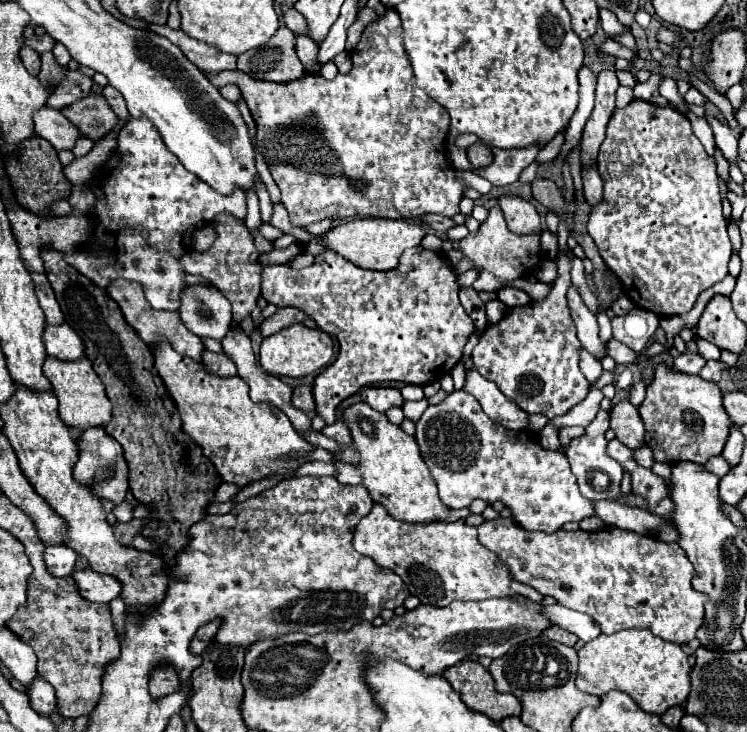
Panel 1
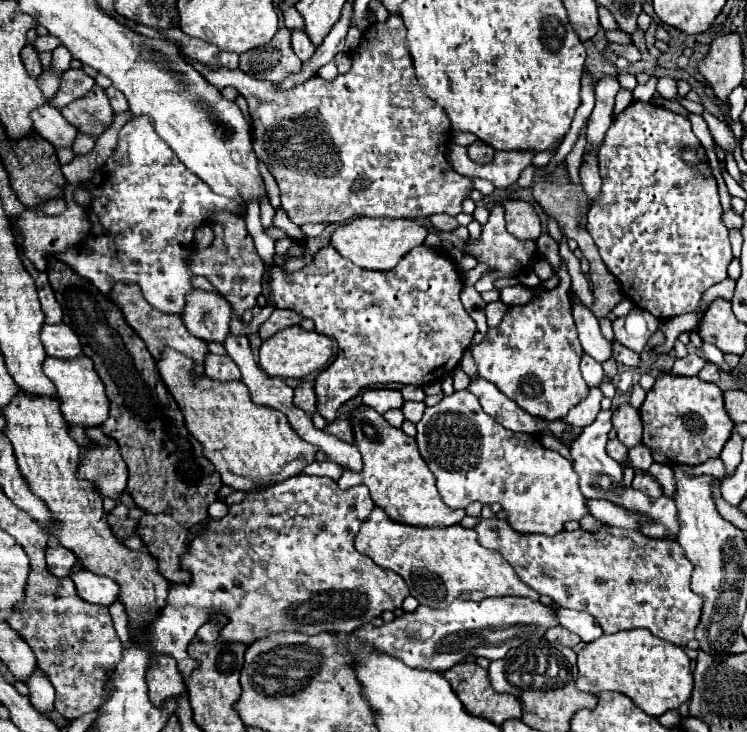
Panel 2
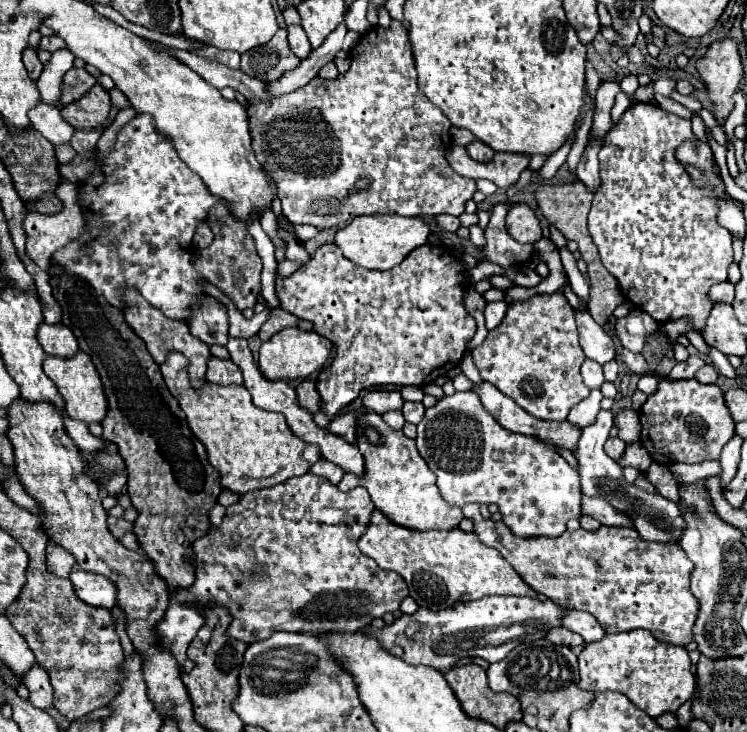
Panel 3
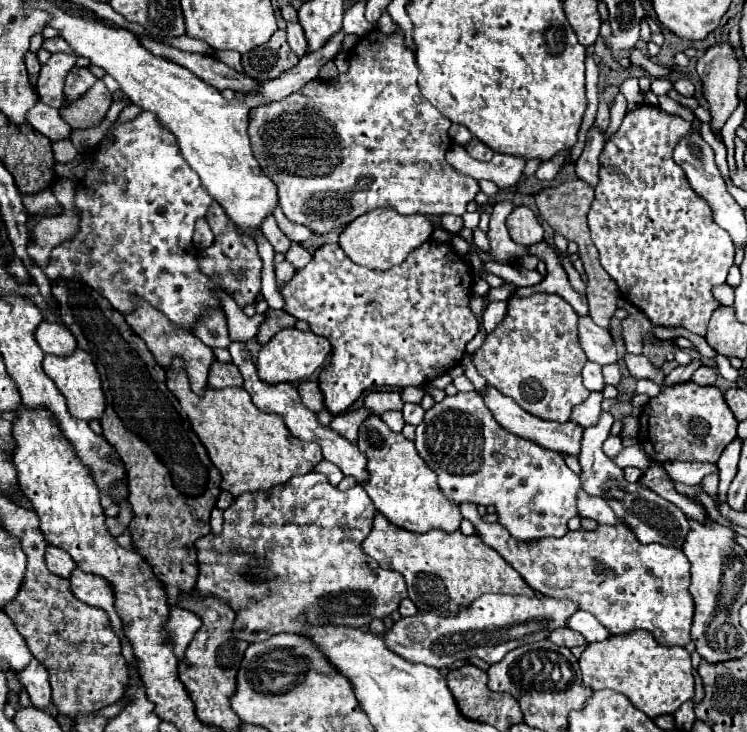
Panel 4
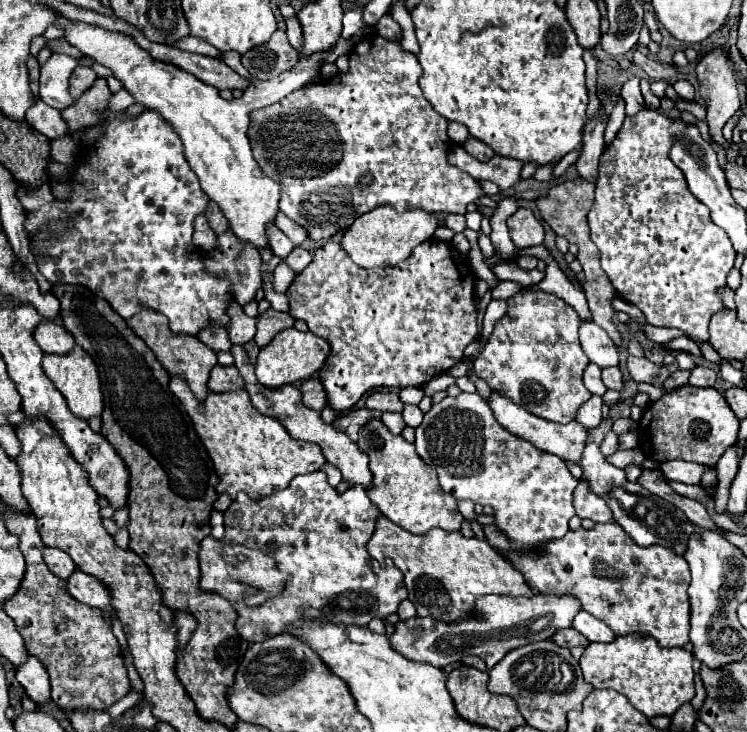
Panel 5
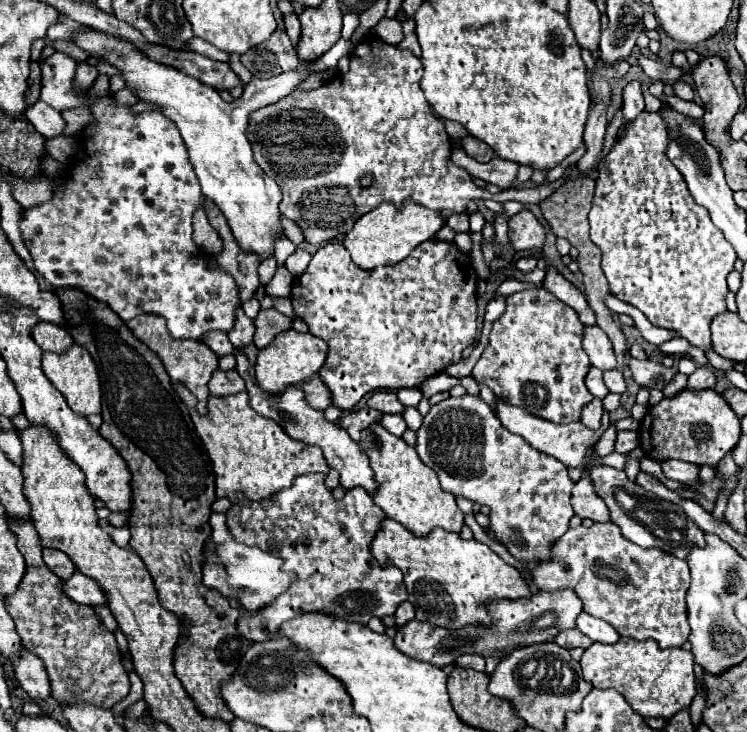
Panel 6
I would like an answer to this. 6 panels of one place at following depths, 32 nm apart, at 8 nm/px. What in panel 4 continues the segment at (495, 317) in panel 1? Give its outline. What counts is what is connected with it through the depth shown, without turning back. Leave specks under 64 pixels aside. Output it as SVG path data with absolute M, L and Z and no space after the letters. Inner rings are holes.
M490 302L486 306L486 310L484 310L484 322L482 322L486 334L490 334L496 328L496 324L500 324L500 320L504 318L504 314L506 314L506 302Z

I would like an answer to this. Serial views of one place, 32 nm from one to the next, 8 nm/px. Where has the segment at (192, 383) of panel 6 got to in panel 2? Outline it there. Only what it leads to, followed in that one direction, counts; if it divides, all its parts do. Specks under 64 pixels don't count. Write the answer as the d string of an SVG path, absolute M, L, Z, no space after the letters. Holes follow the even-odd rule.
M116 284L114 288L114 300L118 302L118 306L122 308L124 312L124 318L126 322L134 328L134 332L146 342L150 354L154 356L154 360L160 360L162 358L162 352L166 348L174 348L182 354L186 354L192 362L194 362L194 368L192 368L192 376L202 376L204 374L204 360L206 360L206 354L208 354L208 346L204 344L204 340L196 340L196 336L192 336L188 332L188 328L184 326L184 322L180 320L180 316L164 316L164 312L152 308L140 288L136 286L128 286L128 284Z

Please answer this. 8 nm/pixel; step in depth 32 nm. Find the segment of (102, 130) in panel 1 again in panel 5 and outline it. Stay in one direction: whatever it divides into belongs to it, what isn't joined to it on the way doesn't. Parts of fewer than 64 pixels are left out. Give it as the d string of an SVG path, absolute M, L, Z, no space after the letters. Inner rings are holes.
M98 78L90 90L86 90L80 100L72 106L62 110L62 118L68 124L68 132L78 132L90 126L96 126L100 122L100 112L102 108L108 106L112 92L108 90L106 78Z

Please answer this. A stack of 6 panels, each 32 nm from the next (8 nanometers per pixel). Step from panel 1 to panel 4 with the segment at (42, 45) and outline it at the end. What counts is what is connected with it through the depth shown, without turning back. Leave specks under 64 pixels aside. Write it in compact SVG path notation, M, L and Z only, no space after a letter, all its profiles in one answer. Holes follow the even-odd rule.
M50 38L50 40L44 40L44 48L46 48L48 52L68 52L68 54L74 54L74 56L76 56L76 52L66 44L64 38Z

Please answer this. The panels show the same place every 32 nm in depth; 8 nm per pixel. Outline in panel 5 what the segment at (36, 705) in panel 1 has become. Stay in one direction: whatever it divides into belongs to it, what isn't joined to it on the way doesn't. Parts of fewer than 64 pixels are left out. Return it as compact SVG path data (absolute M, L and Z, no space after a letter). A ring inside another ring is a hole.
M28 656L26 662L16 666L16 680L22 684L26 694L36 702L44 704L50 700L50 682L44 664L36 656Z

